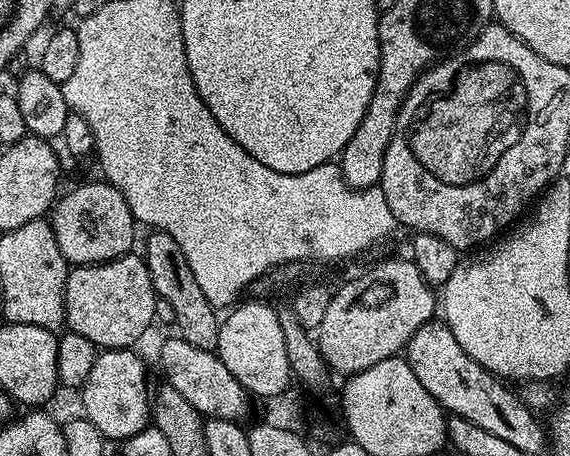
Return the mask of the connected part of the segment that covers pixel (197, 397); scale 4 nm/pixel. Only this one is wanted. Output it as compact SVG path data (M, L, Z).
M173 336L162 344L159 360L166 383L180 391L204 418L236 422L244 419L242 416L247 412L249 393L243 389L241 382L237 382L237 378L233 378L233 374L229 374L225 362L221 362L221 358L214 351L200 350L185 342L183 337Z

